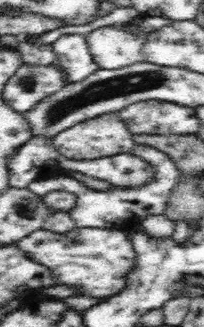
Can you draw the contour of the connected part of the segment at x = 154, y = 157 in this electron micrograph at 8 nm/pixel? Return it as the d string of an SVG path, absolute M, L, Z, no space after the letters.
M138 145L132 149L132 155L140 156L153 169L153 178L144 185L138 187L112 187L110 191L94 190L82 182L68 176L52 176L43 180L36 180L27 187L36 195L45 196L51 191L66 191L78 197L76 207L67 212L76 221L77 227L106 227L106 229L122 229L128 224L140 223L145 217L160 215L167 206L169 193L177 185L179 169L176 164L165 153L148 145Z

